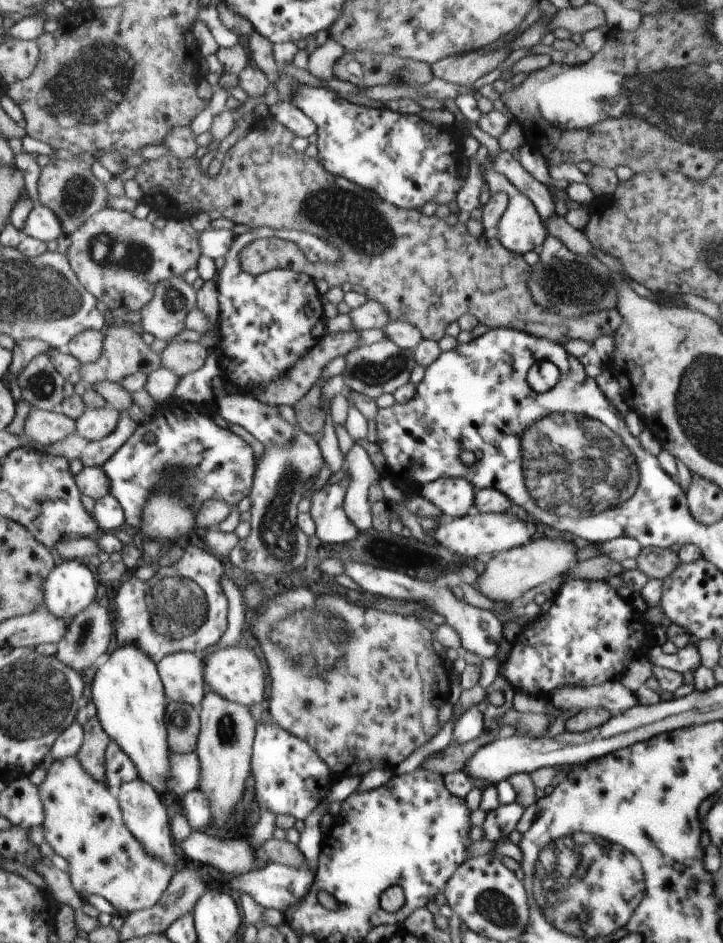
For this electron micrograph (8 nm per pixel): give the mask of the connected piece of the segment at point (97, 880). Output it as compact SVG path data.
M71 756L65 759L56 759L54 763L47 770L47 774L42 783L38 785L39 794L42 796L43 804L46 804L46 819L45 826L45 838L46 842L52 847L54 852L62 856L69 864L68 873L71 876L72 884L75 890L83 897L88 895L102 896L107 900L121 915L128 915L131 912L137 912L137 910L145 910L147 908L153 908L159 900L166 894L167 888L171 886L171 880L175 878L175 864L165 864L163 860L159 860L158 857L151 856L151 852L147 852L147 848L143 848L143 844L139 842L139 838L131 832L130 828L127 828L126 821L123 818L122 806L118 800L116 791L113 790L108 784L108 781L95 780L93 776L85 768L83 768L82 762L78 756Z

